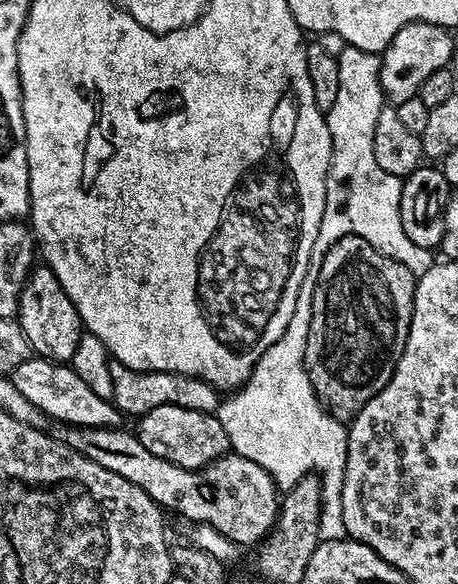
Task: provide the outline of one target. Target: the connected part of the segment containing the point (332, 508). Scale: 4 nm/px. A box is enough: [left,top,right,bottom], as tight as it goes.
[214,47,434,540]

